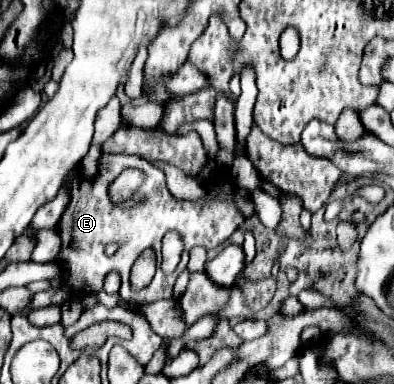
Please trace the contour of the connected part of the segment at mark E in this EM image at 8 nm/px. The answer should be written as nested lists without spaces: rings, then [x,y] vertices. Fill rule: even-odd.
[[[101,152],[101,158],[99,158],[99,162],[97,162],[97,174],[95,174],[95,176],[85,176],[83,170],[81,170],[81,164],[77,164],[73,172],[75,172],[75,174],[73,174],[71,182],[67,184],[71,200],[69,200],[67,208],[63,210],[61,220],[57,222],[57,234],[59,234],[59,238],[61,238],[61,250],[59,250],[55,262],[57,262],[59,268],[61,268],[61,276],[55,278],[55,280],[49,280],[49,288],[47,288],[47,290],[33,294],[33,300],[29,302],[27,312],[35,310],[35,308],[49,306],[51,300],[53,300],[53,296],[55,296],[61,288],[65,288],[65,286],[69,286],[69,284],[71,284],[73,288],[81,288],[79,284],[85,284],[85,282],[81,282],[81,278],[89,278],[89,282],[95,282],[95,278],[97,278],[95,272],[99,272],[99,290],[101,290],[105,276],[107,276],[109,272],[113,272],[113,270],[121,274],[120,295],[123,300],[131,300],[131,302],[157,302],[157,300],[173,298],[173,286],[175,286],[177,274],[167,276],[167,274],[163,274],[163,270],[160,267],[162,258],[161,240],[163,240],[165,232],[175,230],[175,232],[179,232],[181,238],[185,240],[185,250],[183,250],[183,256],[181,256],[181,262],[179,262],[179,272],[181,272],[181,270],[187,266],[189,250],[191,250],[193,246],[203,246],[203,248],[211,250],[211,248],[215,248],[217,244],[221,244],[221,242],[225,240],[225,236],[229,238],[229,236],[241,226],[241,222],[245,220],[245,218],[241,218],[241,212],[239,212],[233,204],[221,202],[209,188],[207,188],[207,196],[205,196],[203,200],[197,200],[197,202],[175,198],[175,196],[169,192],[169,188],[167,188],[167,182],[165,182],[163,172],[161,172],[159,168],[155,168],[153,164],[149,164],[145,158],[137,158],[137,156],[119,156],[119,154],[113,154],[113,152]],[[131,166],[133,166],[133,168],[141,168],[141,170],[147,174],[147,180],[137,188],[137,192],[135,192],[125,204],[115,206],[115,204],[111,204],[111,200],[107,198],[107,182],[113,182],[113,180],[121,174],[121,170],[131,168]],[[109,242],[117,242],[117,244],[119,244],[119,248],[117,248],[117,252],[115,252],[113,256],[107,256],[107,254],[105,254],[105,248],[107,248]],[[145,248],[155,248],[157,270],[149,286],[139,291],[133,291],[131,290],[129,272],[127,272],[127,260],[129,260],[129,256],[131,256],[131,264],[133,264],[135,258],[137,258],[137,254],[141,254]]]

